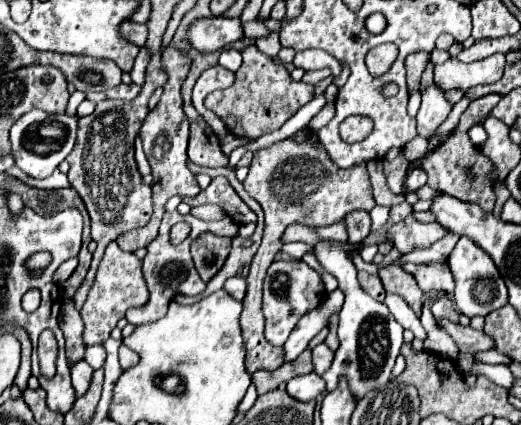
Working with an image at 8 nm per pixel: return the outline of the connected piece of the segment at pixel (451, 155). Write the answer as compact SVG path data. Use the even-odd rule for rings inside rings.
M488 94L488 96L482 96L478 100L472 100L470 106L466 108L466 112L462 114L458 126L456 126L456 132L432 154L428 156L426 160L420 162L420 166L426 170L428 174L428 186L434 188L434 190L440 190L448 196L454 196L458 200L464 200L464 202L474 202L478 204L484 212L492 212L494 208L494 192L492 192L492 184L488 184L488 180L484 180L484 176L488 176L488 160L484 160L484 156L480 156L480 150L478 146L474 146L468 138L468 128L476 122L482 122L488 112L500 102L502 96L498 94ZM466 168L470 168L474 174L476 174L476 180L470 180L468 174L466 174Z

